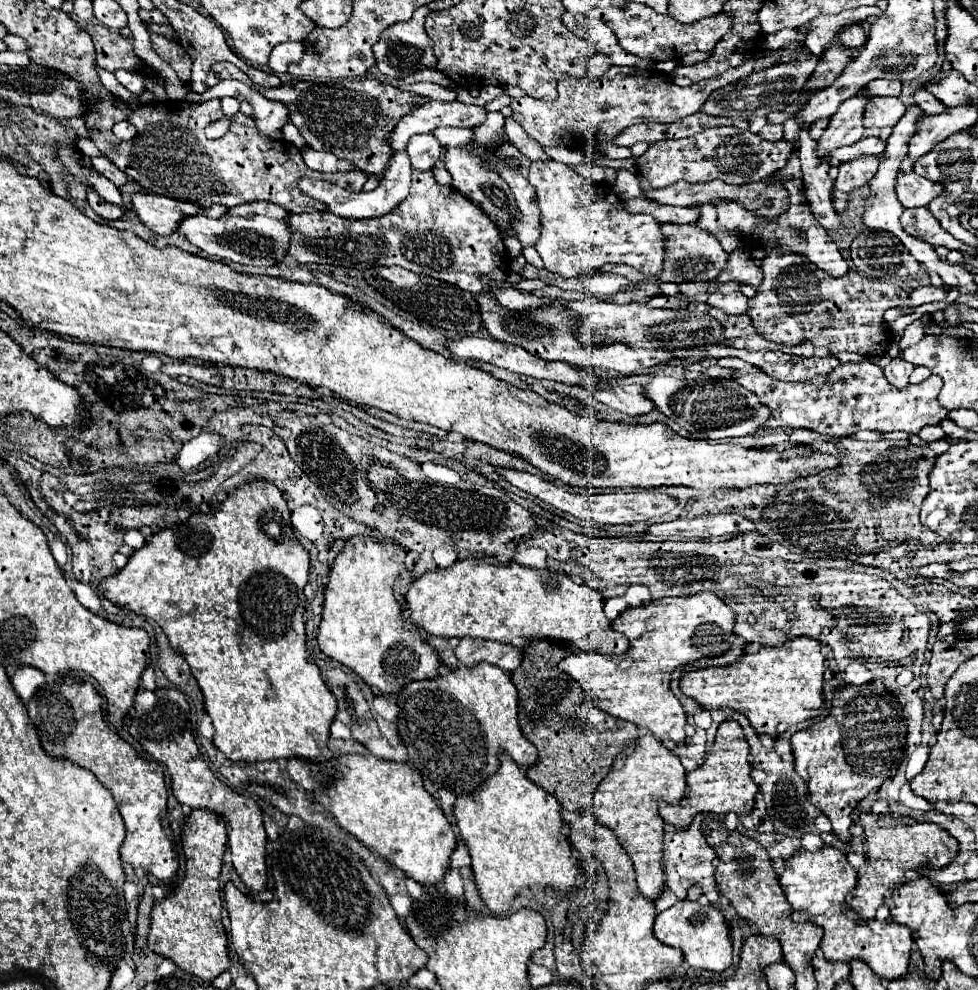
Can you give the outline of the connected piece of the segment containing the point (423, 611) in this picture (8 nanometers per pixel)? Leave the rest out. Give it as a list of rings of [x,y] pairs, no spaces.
[[[495,557],[481,559],[457,559],[447,569],[433,569],[417,577],[407,593],[407,605],[413,611],[413,625],[421,627],[429,635],[439,637],[479,637],[495,639],[501,643],[511,643],[517,649],[523,649],[533,639],[561,639],[573,643],[585,651],[597,651],[601,655],[621,655],[629,649],[629,641],[623,633],[613,631],[611,621],[603,613],[603,597],[599,591],[591,589],[585,583],[575,583],[569,575],[549,569],[523,567],[515,561],[497,561]]]

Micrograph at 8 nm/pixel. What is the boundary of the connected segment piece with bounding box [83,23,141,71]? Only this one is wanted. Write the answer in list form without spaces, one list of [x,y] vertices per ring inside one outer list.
[[[97,23],[83,25],[83,29],[91,35],[91,39],[95,43],[95,53],[97,53],[95,61],[103,69],[107,69],[107,71],[115,71],[115,69],[135,71],[135,69],[139,69],[141,59],[133,53],[131,39],[125,39],[117,31],[111,31]]]

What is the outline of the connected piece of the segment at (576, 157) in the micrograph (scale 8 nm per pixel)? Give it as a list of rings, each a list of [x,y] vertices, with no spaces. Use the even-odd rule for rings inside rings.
[[[549,147],[549,149],[543,149],[551,159],[557,159],[565,165],[577,165],[577,163],[583,163],[585,161],[585,153],[581,149],[569,149],[569,147]]]

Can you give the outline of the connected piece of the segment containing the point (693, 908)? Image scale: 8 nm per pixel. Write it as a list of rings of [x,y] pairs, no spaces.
[[[685,899],[685,901],[677,901],[671,909],[661,911],[655,919],[655,937],[659,941],[663,941],[665,945],[681,949],[685,961],[691,967],[721,973],[731,965],[731,951],[733,949],[731,949],[729,927],[725,923],[723,913],[709,903]]]

